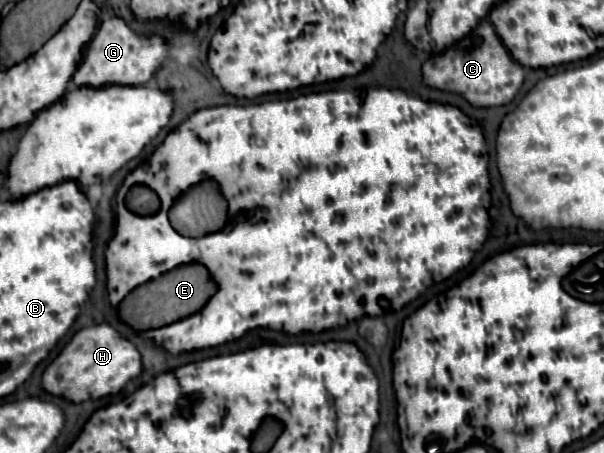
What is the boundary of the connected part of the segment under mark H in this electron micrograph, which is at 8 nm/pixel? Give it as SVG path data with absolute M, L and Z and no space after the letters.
M100 324L74 334L64 350L44 370L42 388L52 396L60 396L74 404L80 404L84 400L98 400L118 394L120 388L140 372L142 364L136 346L122 338L112 326Z

